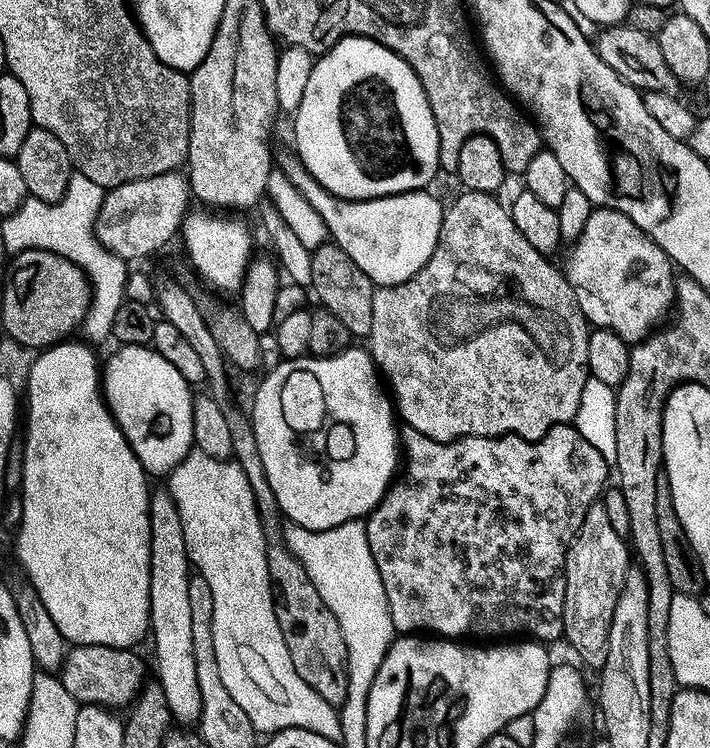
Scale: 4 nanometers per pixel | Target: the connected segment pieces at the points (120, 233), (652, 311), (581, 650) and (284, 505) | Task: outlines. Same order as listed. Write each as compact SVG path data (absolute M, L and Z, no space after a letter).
M177 170L158 174L154 178L146 178L134 182L126 182L117 188L109 188L104 193L104 201L100 207L100 216L96 219L96 235L101 244L120 257L121 261L133 262L140 260L143 256L152 256L159 248L164 248L173 239L177 239L180 225L184 222L184 217L190 211L190 183L187 175L183 171Z
M597 207L589 215L585 229L571 248L572 257L562 264L562 268L578 298L578 306L582 314L593 329L606 328L609 332L617 332L631 346L651 336L657 325L661 323L659 320L667 312L669 315L673 311L678 279L673 262L642 229L634 226L630 218L626 218L626 214L613 208Z
M603 503L592 504L590 510L586 510L586 518L582 518L578 534L570 542L564 567L566 598L562 606L563 639L568 640L569 646L580 655L581 665L589 664L594 670L600 670L606 662L611 619L629 567L630 548L625 537L614 530Z
M349 346L333 356L305 354L282 359L257 386L252 400L250 419L270 490L274 490L283 519L306 530L330 530L348 520L367 517L398 472L402 452L398 447L398 416L393 401L382 387L371 351L356 347Z

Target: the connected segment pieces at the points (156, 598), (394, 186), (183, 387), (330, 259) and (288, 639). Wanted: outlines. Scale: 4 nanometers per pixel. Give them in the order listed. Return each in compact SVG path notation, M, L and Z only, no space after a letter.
M160 490L160 492L153 491L148 497L148 517L150 518L150 614L148 615L148 627L150 629L150 640L152 636L152 648L156 651L156 674L158 682L162 686L162 690L166 694L166 702L172 711L172 719L177 725L192 726L199 721L200 711L202 710L202 694L198 690L198 666L194 662L194 633L193 620L190 611L190 582L192 576L190 575L190 561L188 558L188 551L186 550L186 538L182 535L182 518L178 514L178 506L174 506L174 498L167 490Z
M345 36L313 63L310 70L310 82L306 82L306 94L302 94L302 102L294 113L294 120L296 120L296 144L294 144L296 155L305 164L309 174L313 175L321 186L343 199L366 200L379 196L398 195L400 192L427 189L430 185L428 183L440 172L438 126L434 122L434 114L430 110L428 91L422 86L418 74L414 74L412 67L398 54L394 54L394 50L365 36Z
M126 344L115 350L102 364L104 402L149 477L167 477L194 448L193 385L151 346Z
M325 242L322 246L311 249L310 262L312 285L311 291L316 291L319 307L330 310L334 318L339 318L350 330L354 338L367 338L370 325L374 322L374 294L377 286L370 277L354 264L349 254L333 242Z
M269 539L266 554L268 579L272 582L278 626L282 630L282 638L290 650L290 662L294 662L294 670L298 670L302 681L306 682L315 693L320 694L326 702L335 706L344 704L348 697L348 651L334 614L322 602L314 582L310 582L310 574L306 574L306 566L302 566L302 562L298 562L298 558L288 549L288 545L284 543L283 539Z

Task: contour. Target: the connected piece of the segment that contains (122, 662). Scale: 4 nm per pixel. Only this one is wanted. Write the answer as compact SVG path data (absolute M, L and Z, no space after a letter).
M77 644L69 647L64 655L64 666L58 673L58 679L60 685L79 705L100 704L113 710L127 709L146 683L144 660L136 650L97 644Z

